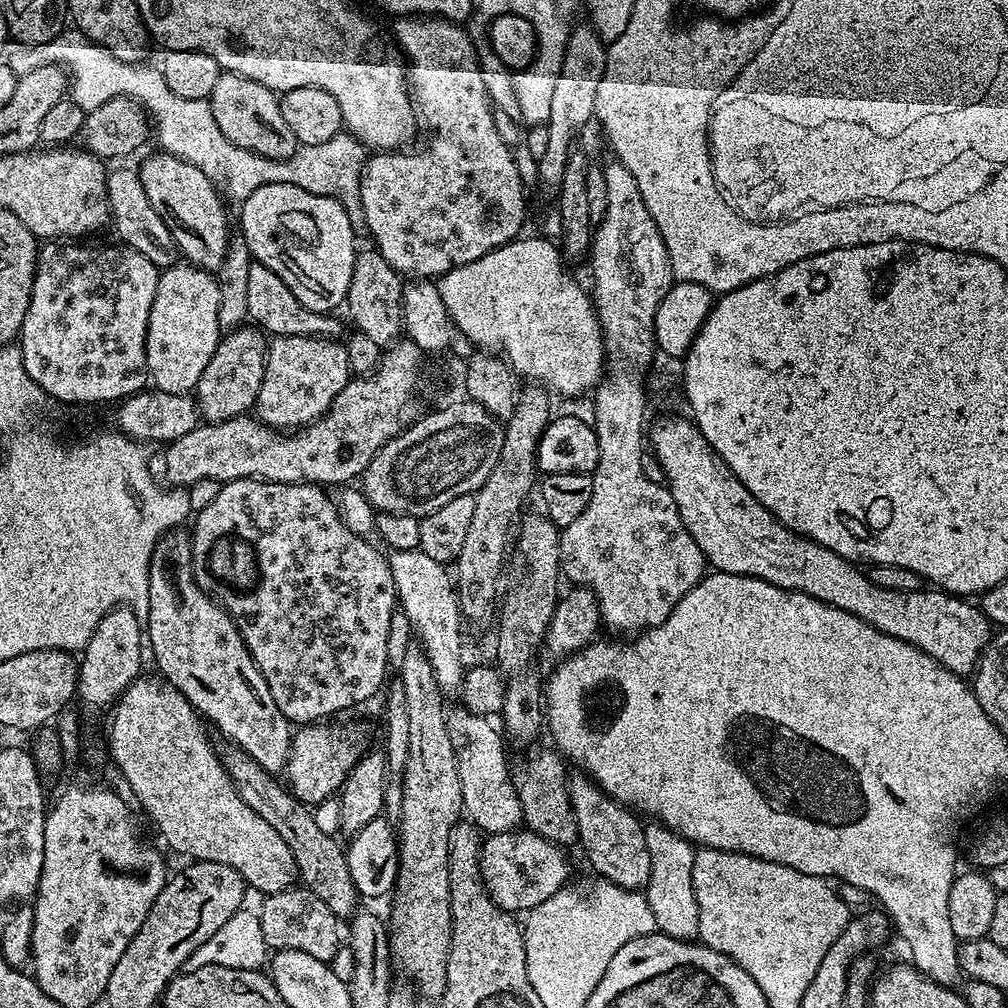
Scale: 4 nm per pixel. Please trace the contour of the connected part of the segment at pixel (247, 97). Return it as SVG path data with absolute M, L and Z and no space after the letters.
M221 71L218 83L207 102L212 107L214 122L218 122L218 130L222 130L222 134L227 140L234 142L234 146L262 154L262 158L271 160L285 160L296 153L298 145L294 133L282 119L280 96L262 86L262 82Z

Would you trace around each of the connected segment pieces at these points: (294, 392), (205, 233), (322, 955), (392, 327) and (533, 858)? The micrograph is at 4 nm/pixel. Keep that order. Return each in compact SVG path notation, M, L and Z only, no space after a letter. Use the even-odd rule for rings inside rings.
M274 336L268 345L266 374L262 390L258 390L255 415L264 424L277 430L299 430L319 420L348 385L352 372L345 345L339 339L324 340L321 336Z
M153 152L153 156L138 164L140 185L142 190L146 190L146 198L150 198L150 206L154 206L154 210L158 210L161 218L168 221L177 233L189 232L192 235L182 236L180 233L176 236L181 257L196 268L215 273L224 261L230 235L228 216L224 213L217 185L189 160L171 156L169 152Z
M293 886L284 892L269 892L261 900L264 901L260 904L258 919L262 938L266 938L269 949L282 952L301 952L310 954L310 958L318 958L325 962L332 961L342 945L342 939L340 939L342 920L341 917L334 914L334 910L330 910L330 906L326 906L326 902L322 902L322 898L318 898L318 894L314 894L309 888L303 886Z
M361 251L354 262L354 278L350 278L350 290L346 301L348 316L356 323L355 331L376 342L382 350L395 344L401 339L404 326L403 297L404 284L401 273L393 270L390 262L386 262L386 258L382 258L380 252Z
M527 830L493 832L480 850L480 873L490 898L513 914L526 914L569 883L565 849Z

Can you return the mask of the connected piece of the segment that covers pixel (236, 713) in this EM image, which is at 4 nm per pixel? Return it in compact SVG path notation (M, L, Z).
M169 530L161 536L150 562L150 594L146 598L146 644L150 656L156 659L159 675L169 680L209 725L221 732L225 741L237 744L262 770L280 774L288 767L288 751L292 748L293 725L274 706L270 686L258 670L242 634L228 613L213 597L203 592L192 576L192 537L184 530Z

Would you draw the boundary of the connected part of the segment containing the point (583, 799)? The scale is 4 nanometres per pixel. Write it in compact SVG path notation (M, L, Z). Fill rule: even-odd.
M573 775L568 781L568 793L578 822L578 844L584 847L589 866L597 872L597 877L609 880L611 884L643 889L650 878L650 850L646 850L645 825L640 824L641 817L605 794L591 776L576 775L580 776Z

